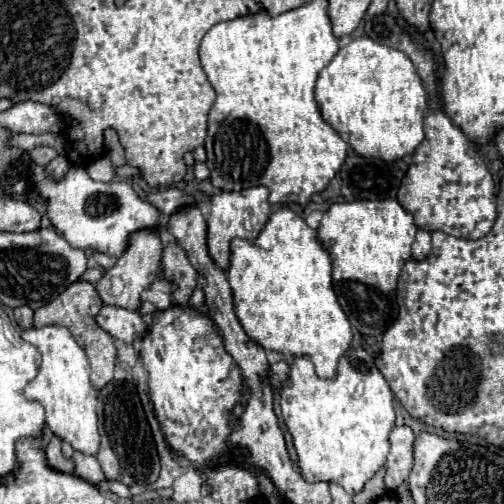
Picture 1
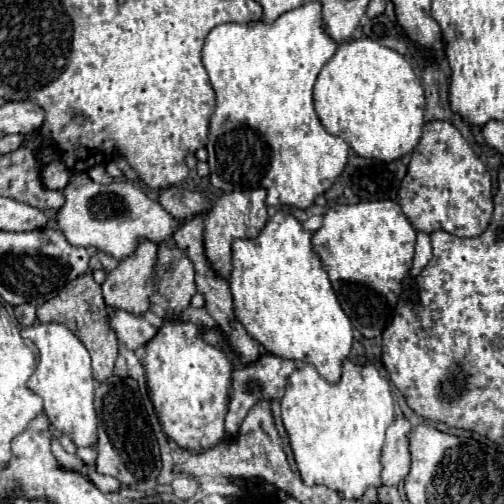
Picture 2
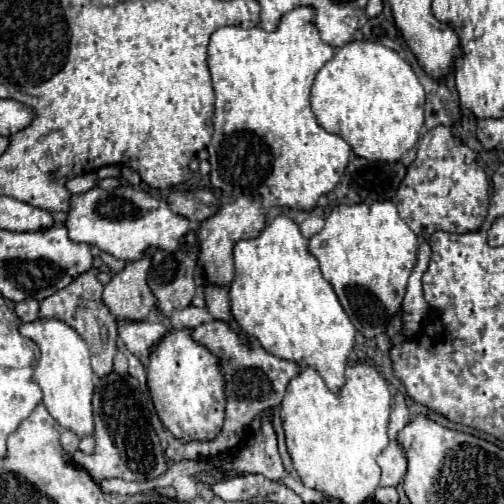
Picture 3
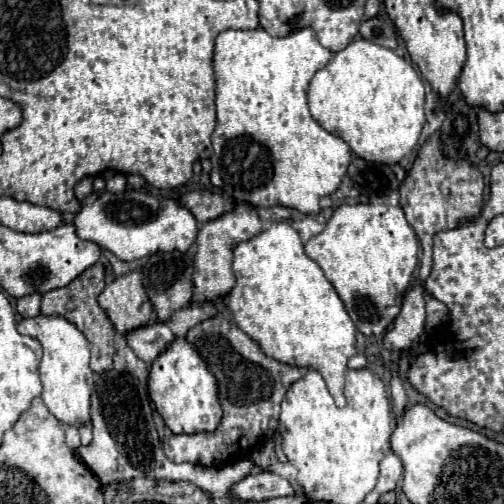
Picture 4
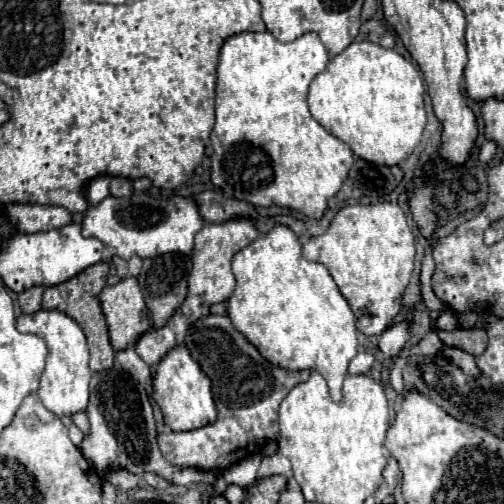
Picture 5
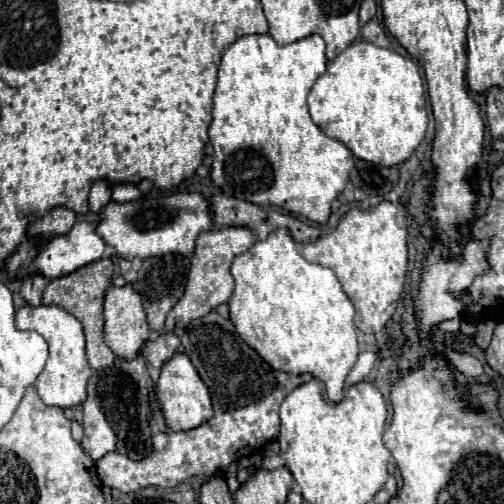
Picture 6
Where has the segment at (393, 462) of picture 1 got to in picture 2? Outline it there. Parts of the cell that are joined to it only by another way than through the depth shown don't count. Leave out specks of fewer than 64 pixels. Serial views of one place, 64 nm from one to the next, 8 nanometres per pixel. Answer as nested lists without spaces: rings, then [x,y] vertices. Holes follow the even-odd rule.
[[[398,414],[386,432],[386,444],[382,448],[382,484],[398,486],[410,470],[410,452],[408,452],[408,432],[410,422],[404,414]]]

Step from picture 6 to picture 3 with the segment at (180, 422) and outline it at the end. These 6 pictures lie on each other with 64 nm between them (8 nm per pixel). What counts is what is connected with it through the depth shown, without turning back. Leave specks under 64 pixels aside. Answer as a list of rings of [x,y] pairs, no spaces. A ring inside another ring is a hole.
[[[170,330],[152,350],[148,388],[162,424],[180,440],[212,440],[224,422],[224,378],[216,356],[196,344],[190,330]]]

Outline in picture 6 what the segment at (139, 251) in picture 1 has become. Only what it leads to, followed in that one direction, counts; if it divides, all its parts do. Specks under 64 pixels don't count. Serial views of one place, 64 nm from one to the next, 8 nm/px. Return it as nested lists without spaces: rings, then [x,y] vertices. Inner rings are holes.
[[[126,284],[122,288],[108,288],[106,300],[104,300],[104,340],[112,348],[112,352],[124,360],[134,360],[140,352],[142,346],[150,338],[150,330],[146,324],[146,314],[142,310],[142,302],[138,292],[132,288],[132,284]]]

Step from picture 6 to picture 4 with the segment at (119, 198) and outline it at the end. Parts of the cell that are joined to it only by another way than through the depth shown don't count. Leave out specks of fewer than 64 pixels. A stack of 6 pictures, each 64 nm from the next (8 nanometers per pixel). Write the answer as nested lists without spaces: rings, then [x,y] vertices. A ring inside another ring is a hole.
[[[114,174],[112,178],[106,180],[106,190],[108,192],[124,192],[126,186],[128,186],[128,182],[126,182],[124,174]]]

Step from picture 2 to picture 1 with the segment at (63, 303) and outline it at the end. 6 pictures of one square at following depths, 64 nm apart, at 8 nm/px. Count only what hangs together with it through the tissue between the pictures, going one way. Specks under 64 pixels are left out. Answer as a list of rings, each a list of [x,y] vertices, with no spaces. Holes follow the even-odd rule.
[[[78,280],[74,284],[70,284],[60,296],[56,296],[52,302],[48,302],[46,306],[38,308],[34,314],[34,326],[48,326],[48,324],[56,324],[56,326],[66,326],[72,336],[76,338],[76,342],[86,350],[90,366],[92,366],[92,386],[96,388],[104,388],[104,384],[108,384],[112,380],[112,372],[114,372],[114,364],[116,364],[116,344],[114,338],[102,330],[96,324],[96,316],[102,308],[102,300],[98,290],[94,288],[94,284]]]

